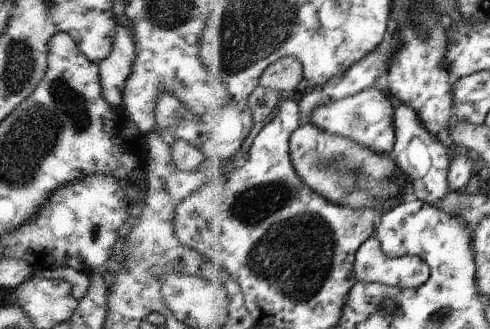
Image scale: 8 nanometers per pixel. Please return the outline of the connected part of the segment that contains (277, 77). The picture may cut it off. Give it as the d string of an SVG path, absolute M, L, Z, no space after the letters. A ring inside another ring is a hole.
M297 57L282 58L264 72L261 85L278 89L288 95L296 95L298 85L306 78L305 65Z

